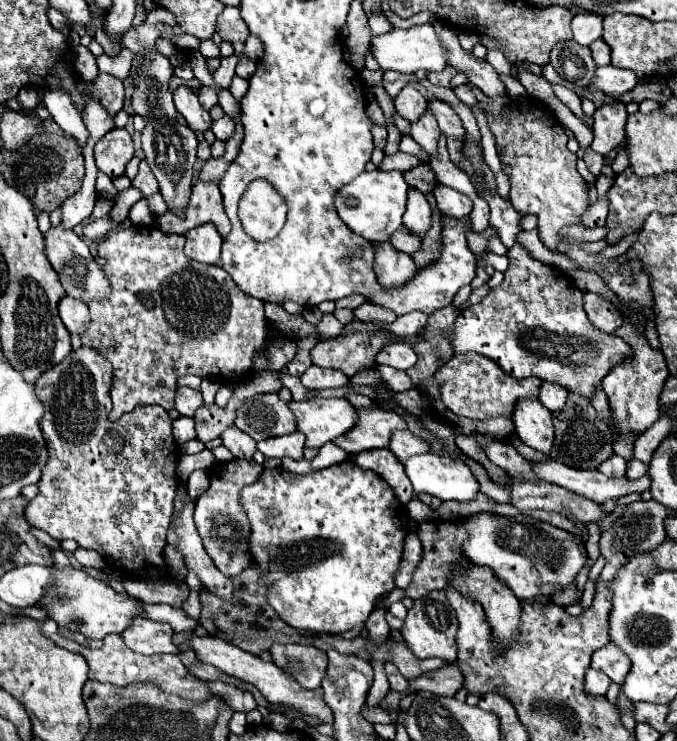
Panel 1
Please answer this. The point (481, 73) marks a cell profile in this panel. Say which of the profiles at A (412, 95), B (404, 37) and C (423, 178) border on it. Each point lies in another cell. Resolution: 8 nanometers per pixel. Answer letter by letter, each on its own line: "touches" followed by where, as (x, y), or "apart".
A: apart
B: touches (442, 42)
C: apart

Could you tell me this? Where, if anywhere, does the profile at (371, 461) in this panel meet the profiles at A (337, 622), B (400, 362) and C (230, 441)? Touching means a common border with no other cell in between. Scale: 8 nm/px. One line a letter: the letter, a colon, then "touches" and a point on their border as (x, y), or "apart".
A: touches (380, 477)
B: apart
C: apart

